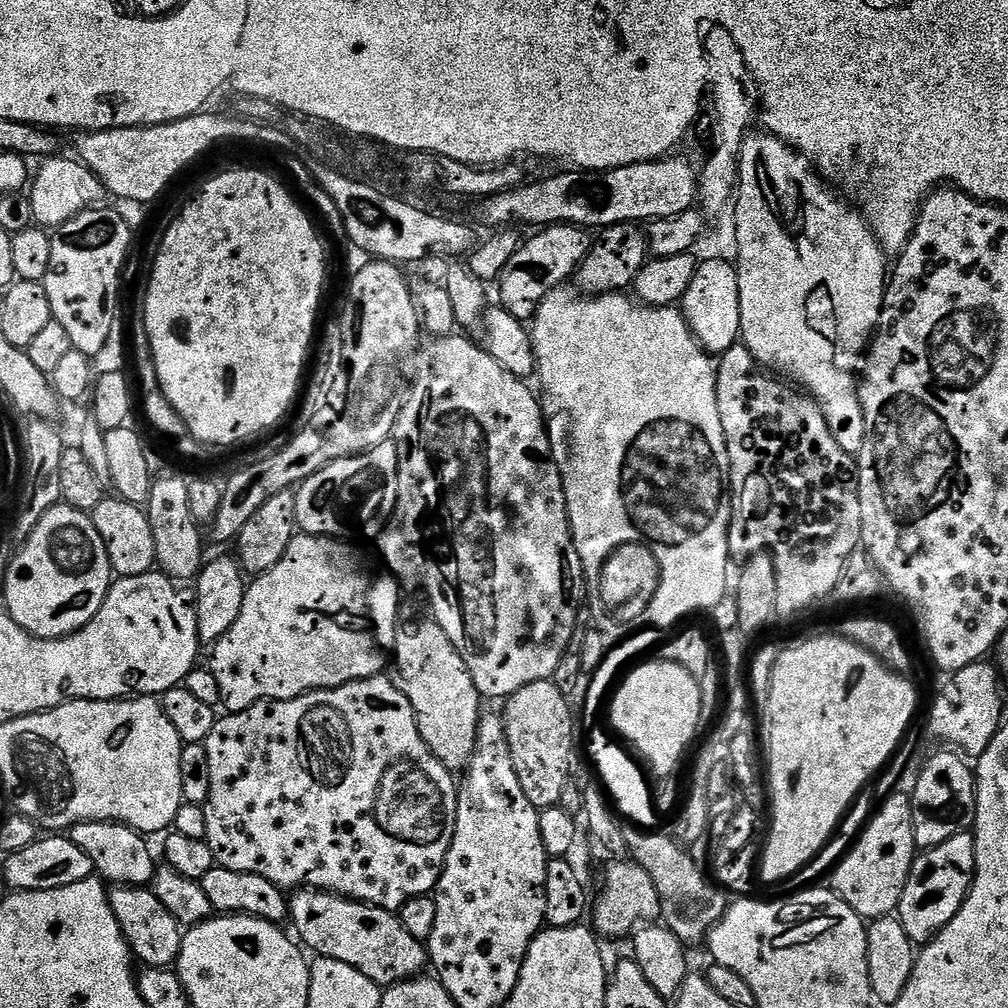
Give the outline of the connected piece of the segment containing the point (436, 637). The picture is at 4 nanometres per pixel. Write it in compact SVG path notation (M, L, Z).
M431 618L406 620L396 629L394 667L391 669L390 678L394 686L398 686L402 694L406 694L410 706L414 706L418 730L426 746L430 746L430 750L438 758L438 762L445 764L453 774L463 773L476 749L478 722L482 715L480 691L474 686L474 678L470 678L470 670L466 670L466 662L462 662L462 654L458 654L454 642L446 638L446 630L442 630L442 626L438 626Z

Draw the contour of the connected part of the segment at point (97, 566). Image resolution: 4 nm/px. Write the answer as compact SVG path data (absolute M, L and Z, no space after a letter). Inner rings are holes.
M63 502L55 504L46 514L42 514L34 530L15 549L12 561L6 570L6 582L2 585L4 604L9 618L18 622L22 630L31 636L53 640L77 632L102 606L106 594L112 588L114 573L110 566L110 558L106 554L106 546L102 546L102 537L94 530L94 522L89 513L74 510Z

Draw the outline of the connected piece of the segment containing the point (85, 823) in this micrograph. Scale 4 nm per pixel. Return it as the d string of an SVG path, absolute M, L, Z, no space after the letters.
M83 820L82 823L67 829L68 839L84 851L90 858L95 875L112 886L148 886L156 876L158 860L152 857L152 848L145 837L130 826L119 824L117 820Z

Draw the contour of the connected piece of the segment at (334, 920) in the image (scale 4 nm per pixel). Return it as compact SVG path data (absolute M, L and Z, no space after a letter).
M304 888L293 896L296 897L290 900L290 924L296 927L299 943L309 949L312 947L316 956L346 962L346 966L362 970L370 982L381 986L417 979L423 973L420 971L429 967L425 941L414 938L414 934L402 926L396 912L314 888Z

